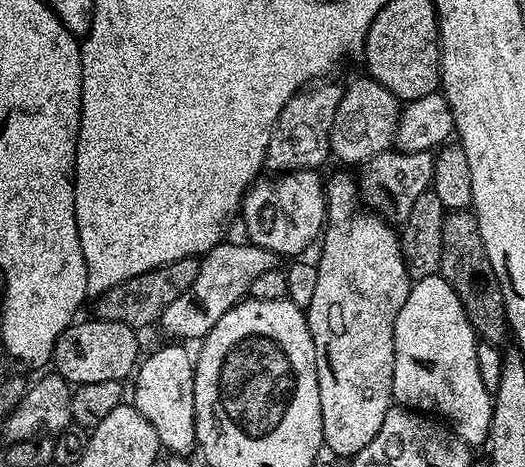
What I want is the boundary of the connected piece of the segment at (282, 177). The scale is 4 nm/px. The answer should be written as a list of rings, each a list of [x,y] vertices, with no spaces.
[[[313,169],[296,170],[292,173],[277,173],[275,176],[267,176],[268,178],[264,178],[265,176],[257,177],[256,181],[253,182],[252,185],[248,187],[248,190],[244,193],[244,202],[248,204],[252,202],[252,211],[250,211],[249,214],[244,218],[244,230],[246,233],[248,233],[248,236],[246,236],[247,241],[255,246],[261,246],[263,249],[268,249],[277,256],[284,256],[284,254],[296,254],[292,256],[303,255],[300,253],[302,253],[303,250],[315,240],[315,238],[317,241],[317,239],[321,237],[322,231],[326,226],[326,199],[324,197],[325,183],[322,181],[322,178],[320,182],[318,175],[320,174],[317,173],[315,169]]]

